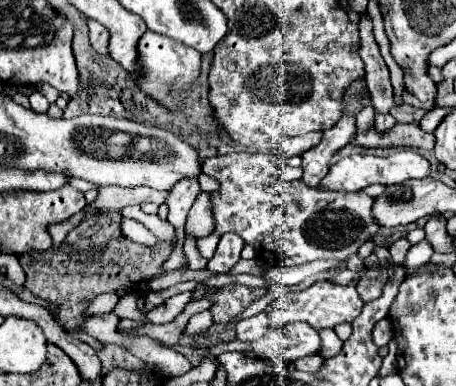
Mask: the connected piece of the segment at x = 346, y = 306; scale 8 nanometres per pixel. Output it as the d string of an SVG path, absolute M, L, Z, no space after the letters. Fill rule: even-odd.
M316 282L306 290L300 292L288 292L280 298L276 298L264 312L248 318L248 320L240 320L236 324L236 334L238 340L258 340L264 334L270 334L272 330L288 324L288 322L298 322L304 320L308 322L312 328L320 330L320 328L334 328L340 322L352 322L358 312L362 310L364 302L358 296L354 286L338 286L332 282Z

